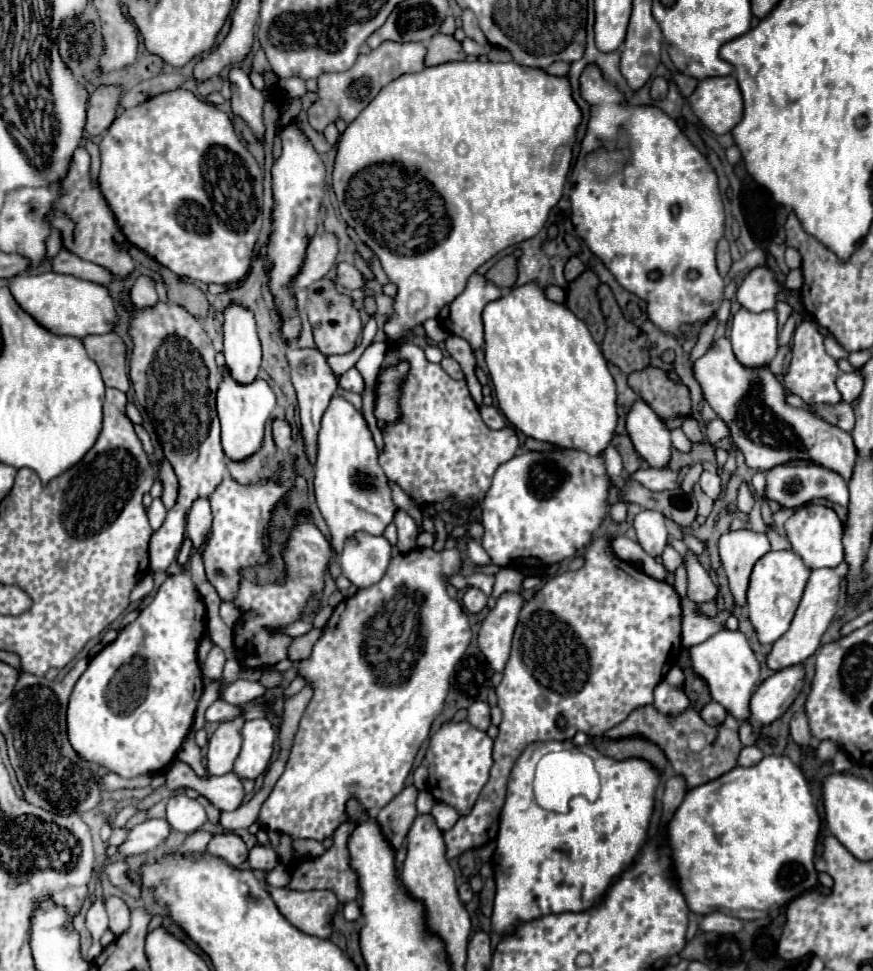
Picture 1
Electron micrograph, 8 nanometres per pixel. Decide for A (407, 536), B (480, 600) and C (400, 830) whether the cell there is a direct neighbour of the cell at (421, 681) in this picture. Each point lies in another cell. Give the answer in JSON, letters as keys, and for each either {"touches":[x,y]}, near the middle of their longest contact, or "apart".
{"A":{"touches":[407,552]},"B":{"touches":[463,607]},"C":{"touches":[391,799]}}

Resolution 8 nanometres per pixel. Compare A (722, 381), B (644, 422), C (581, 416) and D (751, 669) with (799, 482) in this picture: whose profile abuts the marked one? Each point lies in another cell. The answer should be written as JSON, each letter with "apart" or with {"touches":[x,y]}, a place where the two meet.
{"A":{"touches":[834,471]},"B":"apart","C":"apart","D":"apart"}

